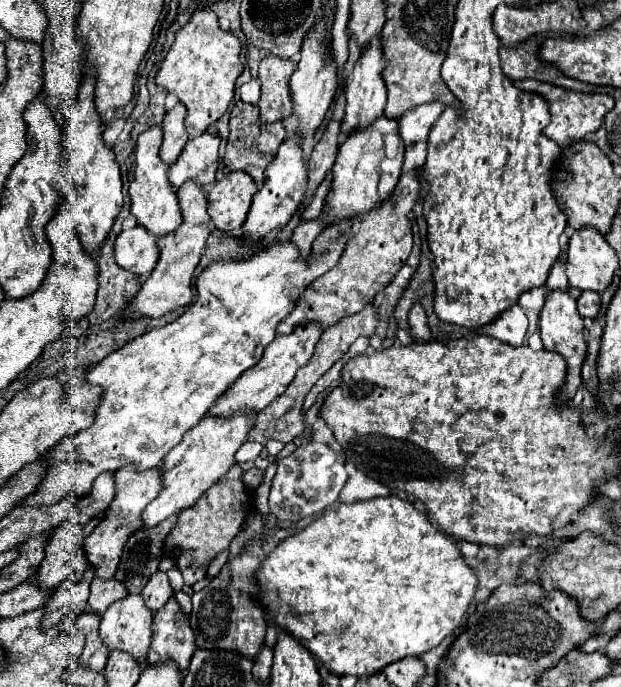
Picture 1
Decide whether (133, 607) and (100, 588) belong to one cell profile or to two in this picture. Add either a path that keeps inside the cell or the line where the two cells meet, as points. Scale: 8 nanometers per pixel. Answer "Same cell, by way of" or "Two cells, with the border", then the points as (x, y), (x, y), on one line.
Two cells, with the border (100, 618), (111, 606), (113, 606), (115, 602), (118, 602), (120, 599), (124, 599), (124, 597), (127, 597), (127, 594)

